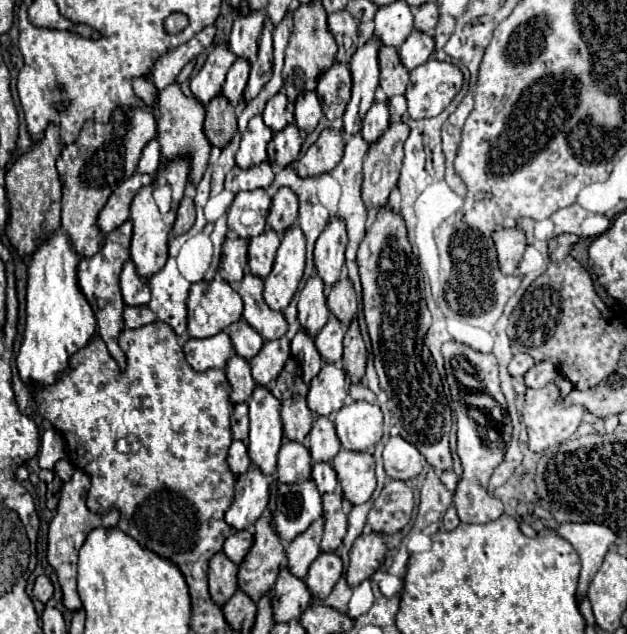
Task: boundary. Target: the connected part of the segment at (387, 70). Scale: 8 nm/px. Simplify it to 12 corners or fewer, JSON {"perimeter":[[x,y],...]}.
{"perimeter":[[380,46],[380,88],[404,94],[408,70],[392,46]]}

